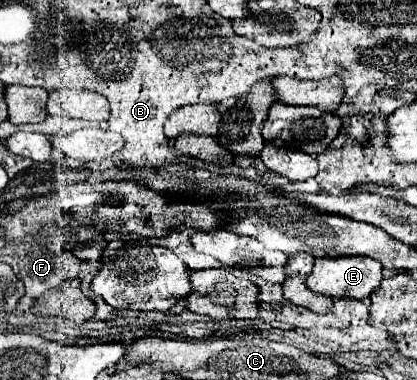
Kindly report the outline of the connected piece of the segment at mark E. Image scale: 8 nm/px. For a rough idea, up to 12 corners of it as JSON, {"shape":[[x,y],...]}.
{"shape":[[367,256],[317,258],[307,286],[365,300],[381,282]]}

